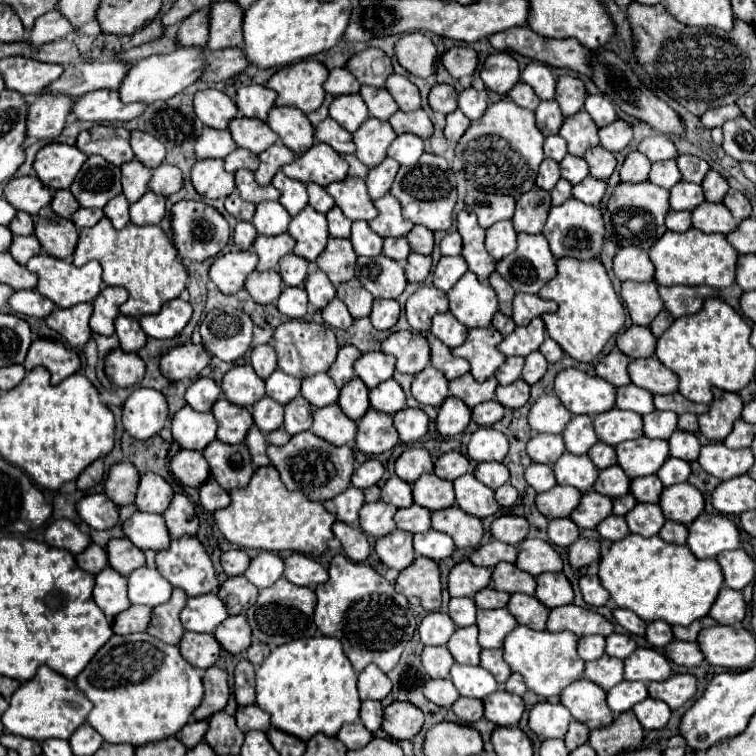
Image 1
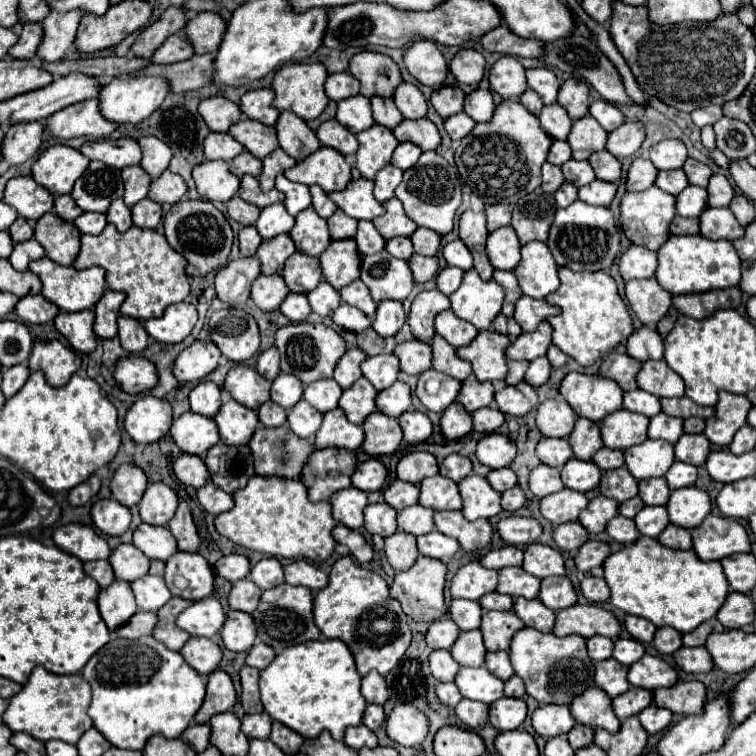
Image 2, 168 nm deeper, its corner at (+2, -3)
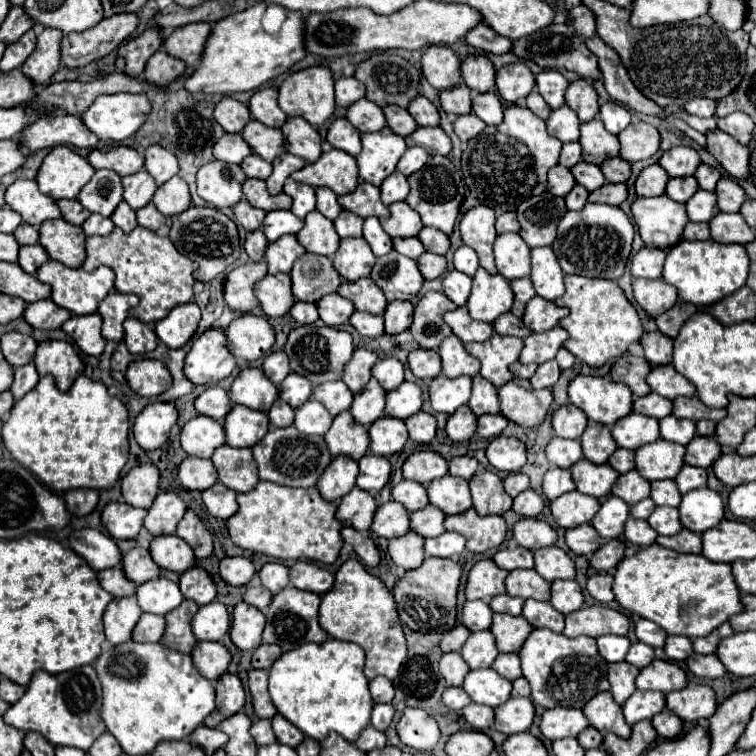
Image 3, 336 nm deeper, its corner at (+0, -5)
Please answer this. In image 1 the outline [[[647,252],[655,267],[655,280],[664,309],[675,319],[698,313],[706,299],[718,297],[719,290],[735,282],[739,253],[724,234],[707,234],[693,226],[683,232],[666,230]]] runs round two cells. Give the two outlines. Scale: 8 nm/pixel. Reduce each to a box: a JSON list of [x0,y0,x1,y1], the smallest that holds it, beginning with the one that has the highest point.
[[647,226,739,290],[659,286,719,319]]

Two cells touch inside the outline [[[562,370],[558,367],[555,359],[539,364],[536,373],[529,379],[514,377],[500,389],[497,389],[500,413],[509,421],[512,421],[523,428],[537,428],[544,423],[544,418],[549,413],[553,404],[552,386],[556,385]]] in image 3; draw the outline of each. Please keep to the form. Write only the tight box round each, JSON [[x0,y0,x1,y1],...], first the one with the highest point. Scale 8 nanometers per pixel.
[[529,359,562,389],[497,377,553,428]]

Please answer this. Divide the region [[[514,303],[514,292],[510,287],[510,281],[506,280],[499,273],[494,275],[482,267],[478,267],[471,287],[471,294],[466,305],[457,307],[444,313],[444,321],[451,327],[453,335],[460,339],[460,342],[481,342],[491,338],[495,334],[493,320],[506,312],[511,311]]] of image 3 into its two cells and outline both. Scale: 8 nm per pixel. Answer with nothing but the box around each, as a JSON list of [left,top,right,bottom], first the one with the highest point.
[[468,267,514,323],[443,305,495,345]]

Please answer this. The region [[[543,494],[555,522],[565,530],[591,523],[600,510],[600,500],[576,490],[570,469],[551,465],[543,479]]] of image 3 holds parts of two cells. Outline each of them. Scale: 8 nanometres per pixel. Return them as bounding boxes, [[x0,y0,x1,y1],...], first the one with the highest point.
[[543,465,576,502],[549,490,600,530]]

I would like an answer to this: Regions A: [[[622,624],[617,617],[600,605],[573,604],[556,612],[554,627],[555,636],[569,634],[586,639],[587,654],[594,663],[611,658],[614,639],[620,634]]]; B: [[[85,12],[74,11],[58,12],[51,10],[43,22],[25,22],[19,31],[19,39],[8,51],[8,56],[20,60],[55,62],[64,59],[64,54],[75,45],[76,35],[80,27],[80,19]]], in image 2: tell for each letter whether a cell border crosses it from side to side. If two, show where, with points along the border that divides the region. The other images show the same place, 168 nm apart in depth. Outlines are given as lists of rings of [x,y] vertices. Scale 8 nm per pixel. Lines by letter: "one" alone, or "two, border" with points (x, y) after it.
A: two, border (586, 639), (596, 634), (606, 635), (613, 639)
B: two, border (41, 22), (43, 36), (37, 46), (35, 59)

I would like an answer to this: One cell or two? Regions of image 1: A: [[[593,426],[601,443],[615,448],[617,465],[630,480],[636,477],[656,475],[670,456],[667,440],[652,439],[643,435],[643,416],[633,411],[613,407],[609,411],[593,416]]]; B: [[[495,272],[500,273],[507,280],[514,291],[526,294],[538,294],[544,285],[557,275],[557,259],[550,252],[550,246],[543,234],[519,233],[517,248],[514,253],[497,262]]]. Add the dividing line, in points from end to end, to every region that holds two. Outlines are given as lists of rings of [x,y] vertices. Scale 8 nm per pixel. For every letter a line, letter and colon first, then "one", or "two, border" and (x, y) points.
A: two, border (642, 436), (623, 440), (615, 448)
B: one

